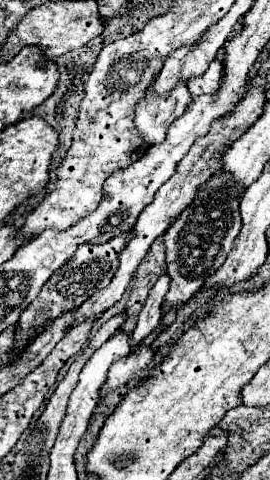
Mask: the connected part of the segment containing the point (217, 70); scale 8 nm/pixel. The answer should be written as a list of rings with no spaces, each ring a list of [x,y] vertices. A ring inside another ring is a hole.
[[[216,57],[210,67],[206,69],[204,75],[190,79],[188,89],[192,93],[192,99],[200,97],[200,95],[216,95],[216,91],[220,89],[220,81],[222,81],[222,73],[224,73],[224,65],[220,61],[220,57]]]

